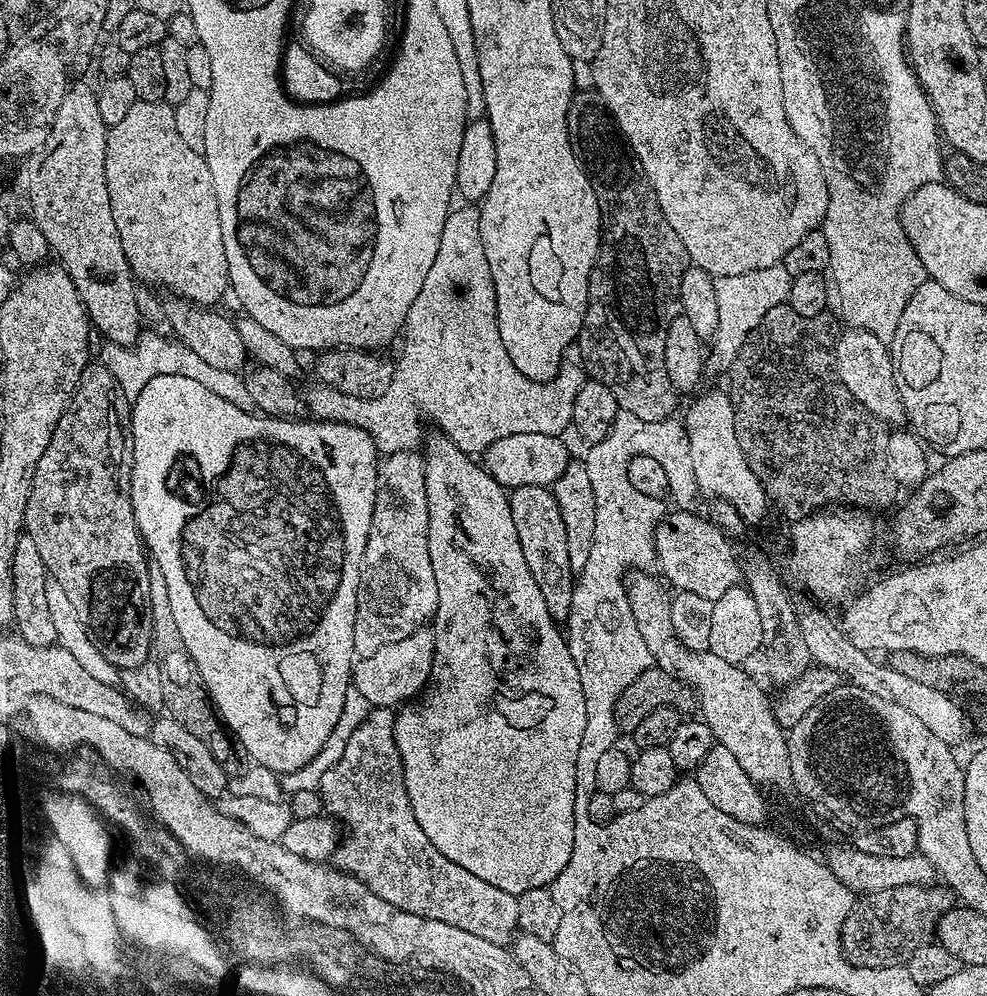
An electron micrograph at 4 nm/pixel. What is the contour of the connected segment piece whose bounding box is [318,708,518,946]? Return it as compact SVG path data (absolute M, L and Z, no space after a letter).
M372 708L368 719L350 735L342 758L334 762L326 774L322 774L318 791L324 803L324 812L339 821L343 831L344 828L348 831L345 836L343 833L334 849L335 867L341 872L357 876L369 890L378 894L378 898L390 902L395 908L418 914L422 918L446 922L446 926L458 926L458 930L486 938L486 942L507 945L518 932L516 897L506 894L506 890L498 890L498 886L490 886L490 882L482 882L482 878L470 874L470 870L462 870L458 862L450 862L450 858L446 858L446 854L442 854L442 850L438 850L438 846L434 846L430 838L422 834L422 826L418 826L418 818L414 818L414 810L406 794L402 762L394 742L395 721L393 709Z

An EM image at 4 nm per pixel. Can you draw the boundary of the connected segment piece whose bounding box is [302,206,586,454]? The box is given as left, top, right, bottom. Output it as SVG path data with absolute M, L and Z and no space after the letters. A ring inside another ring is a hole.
M456 206L449 211L448 217L446 218L446 226L442 226L442 242L438 242L438 255L435 256L434 262L426 274L426 282L422 282L422 290L418 290L418 298L414 298L414 306L410 306L410 314L406 314L402 329L402 341L404 340L404 345L400 348L400 361L397 359L394 364L390 390L386 390L386 394L378 394L378 398L371 400L370 398L350 398L350 394L342 394L338 390L334 390L330 386L319 382L312 382L312 385L308 389L303 389L304 407L315 419L330 420L339 424L353 424L362 430L366 430L366 434L370 434L370 438L374 438L377 453L410 452L419 449L422 444L420 423L423 420L433 420L436 423L433 425L439 431L446 433L460 449L469 454L482 454L491 444L498 442L498 438L510 438L510 434L550 434L551 436L560 436L564 434L564 431L569 431L572 423L574 398L577 397L578 390L582 388L586 381L586 373L579 363L571 364L571 362L565 362L560 365L560 369L555 378L537 382L523 376L514 366L514 362L510 362L510 358L506 354L506 350L502 346L500 335L498 334L498 322L496 321L496 287L490 274L490 262L486 262L486 250L482 250L480 209L476 206L464 207L468 208L459 208L459 206ZM452 404L460 404L460 408L464 408L464 404L548 404L548 408L528 408L528 412L516 412L516 408L512 408L512 412L508 412L508 416L512 416L512 424L464 424L464 420L468 420L468 416L460 416L460 408L452 408Z

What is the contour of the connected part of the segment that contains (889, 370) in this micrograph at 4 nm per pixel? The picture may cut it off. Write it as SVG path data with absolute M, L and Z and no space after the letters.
M853 328L846 331L848 332L839 335L833 348L836 372L842 378L842 382L850 390L850 394L853 394L858 402L862 402L879 420L892 426L903 425L907 416L901 395L898 394L896 372L893 370L889 347L869 332Z

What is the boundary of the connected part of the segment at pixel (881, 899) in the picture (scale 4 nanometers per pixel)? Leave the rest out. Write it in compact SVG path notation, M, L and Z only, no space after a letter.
M907 883L867 893L843 922L840 943L845 959L856 968L903 967L914 950L933 941L936 924L955 904L954 895L942 884Z

